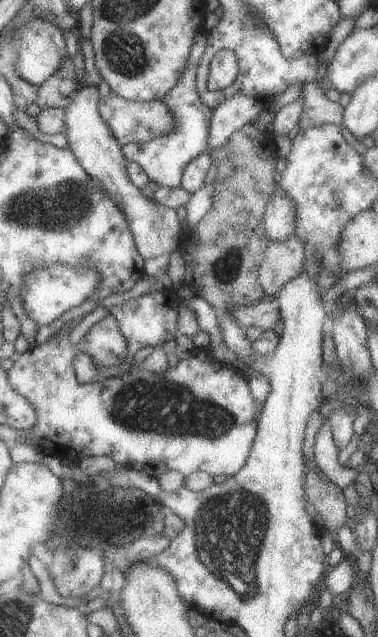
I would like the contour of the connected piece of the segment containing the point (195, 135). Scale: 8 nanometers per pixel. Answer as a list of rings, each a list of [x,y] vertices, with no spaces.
[[[203,28],[195,32],[186,64],[180,73],[179,79],[161,98],[166,108],[173,114],[175,124],[173,130],[167,135],[143,143],[129,142],[121,146],[122,154],[127,162],[136,162],[146,174],[148,180],[156,183],[158,187],[179,187],[181,172],[186,163],[205,150],[212,110],[201,102],[194,88],[194,73],[206,46],[205,38],[206,31]]]

